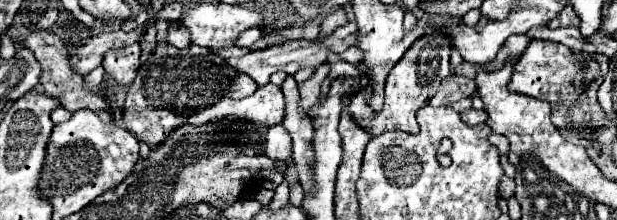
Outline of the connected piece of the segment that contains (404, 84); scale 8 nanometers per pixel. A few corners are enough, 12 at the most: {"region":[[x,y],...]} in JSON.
{"region":[[441,27],[417,39],[391,69],[379,115],[367,91],[351,119],[373,137],[419,133],[415,121],[449,75],[451,45]]}

